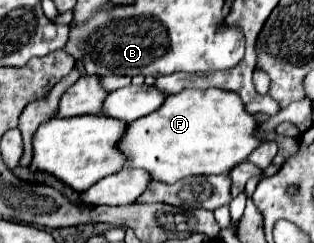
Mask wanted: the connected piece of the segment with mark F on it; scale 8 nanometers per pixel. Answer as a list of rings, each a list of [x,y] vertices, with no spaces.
[[[217,87],[209,89],[183,89],[177,95],[169,95],[165,103],[155,111],[149,113],[133,123],[129,123],[123,139],[121,139],[121,151],[129,159],[131,167],[141,167],[151,173],[153,179],[163,183],[175,183],[189,175],[223,175],[229,173],[235,165],[247,161],[247,157],[263,143],[263,139],[257,135],[259,121],[249,115],[245,109],[241,97],[237,93],[229,93]]]

